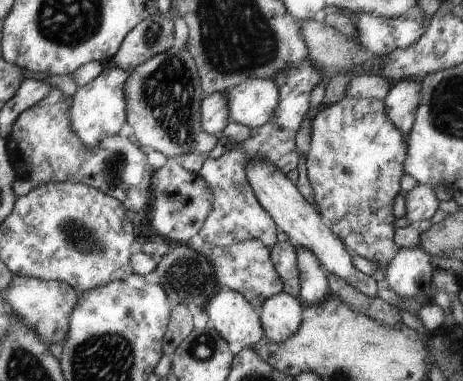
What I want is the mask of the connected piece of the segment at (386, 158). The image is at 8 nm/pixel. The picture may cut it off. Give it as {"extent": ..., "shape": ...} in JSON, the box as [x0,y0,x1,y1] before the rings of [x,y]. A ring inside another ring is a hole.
{"extent":[306,97,408,286],"shape":[[[344,97],[330,106],[321,106],[310,123],[311,147],[306,157],[308,179],[321,207],[321,215],[329,220],[332,230],[349,244],[355,255],[374,262],[377,267],[372,277],[383,286],[386,269],[399,254],[400,244],[393,241],[395,215],[393,202],[401,191],[399,179],[403,177],[403,161],[408,157],[408,142],[404,132],[389,119],[382,99]]]}

